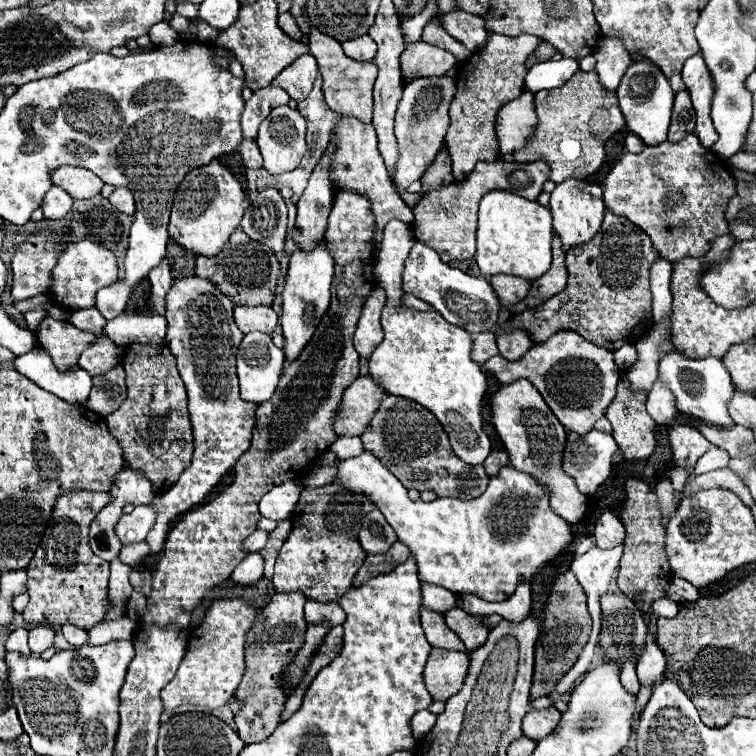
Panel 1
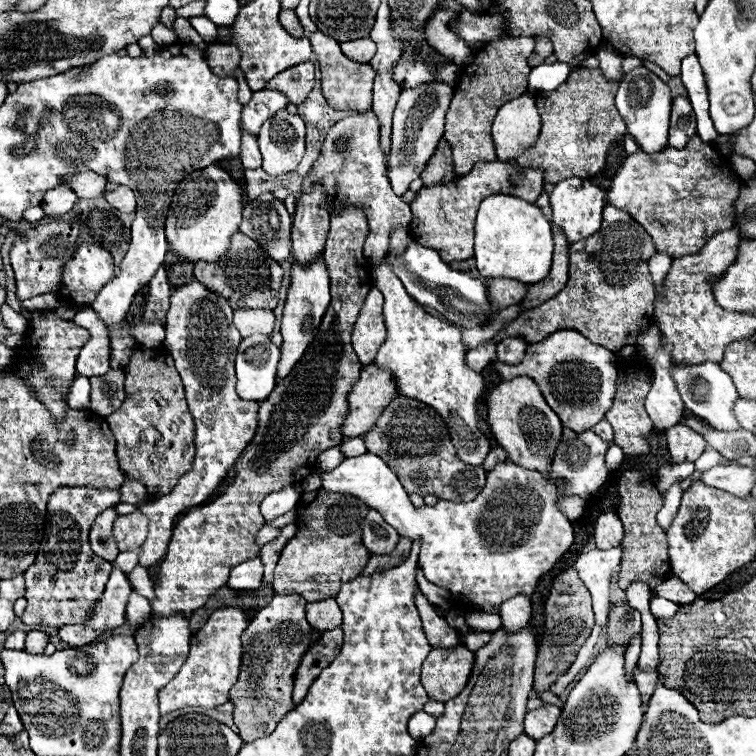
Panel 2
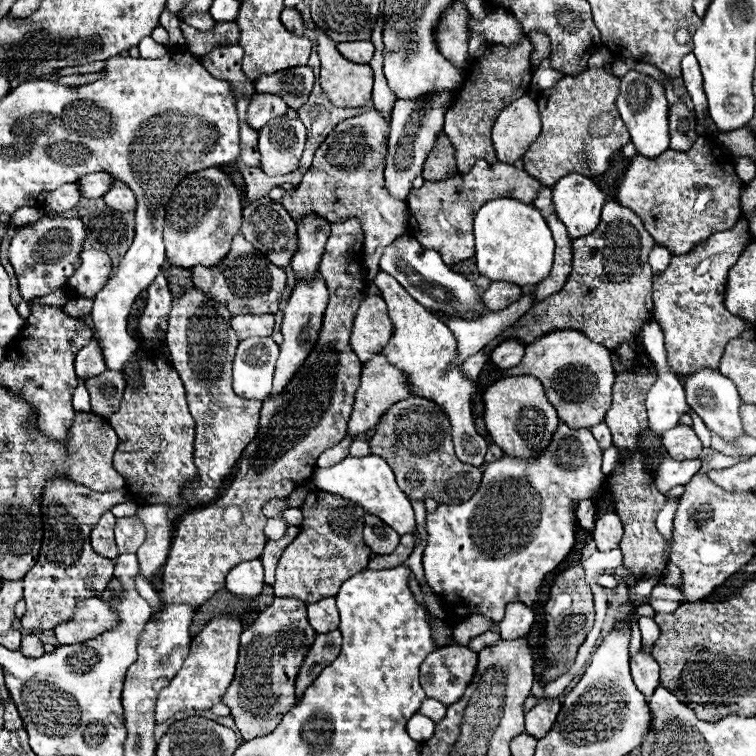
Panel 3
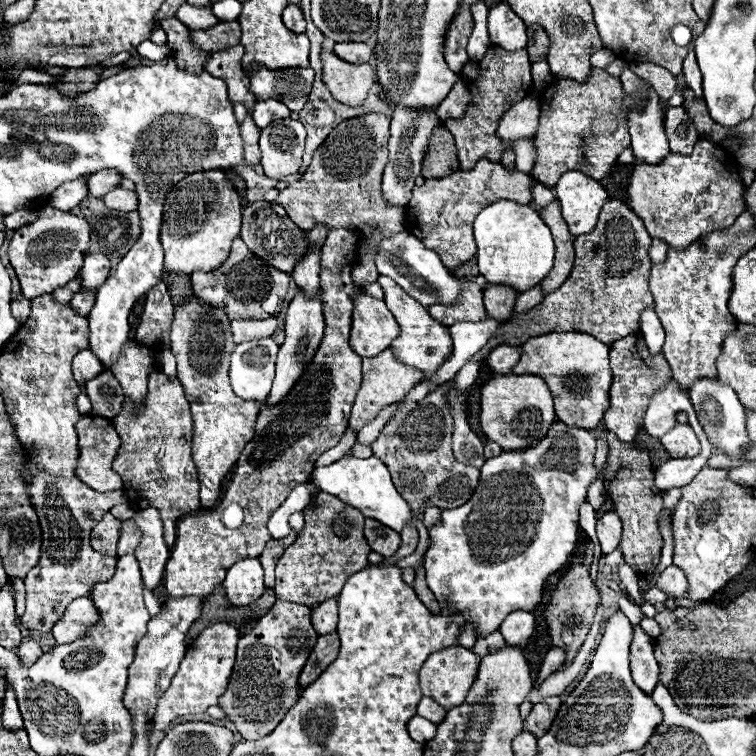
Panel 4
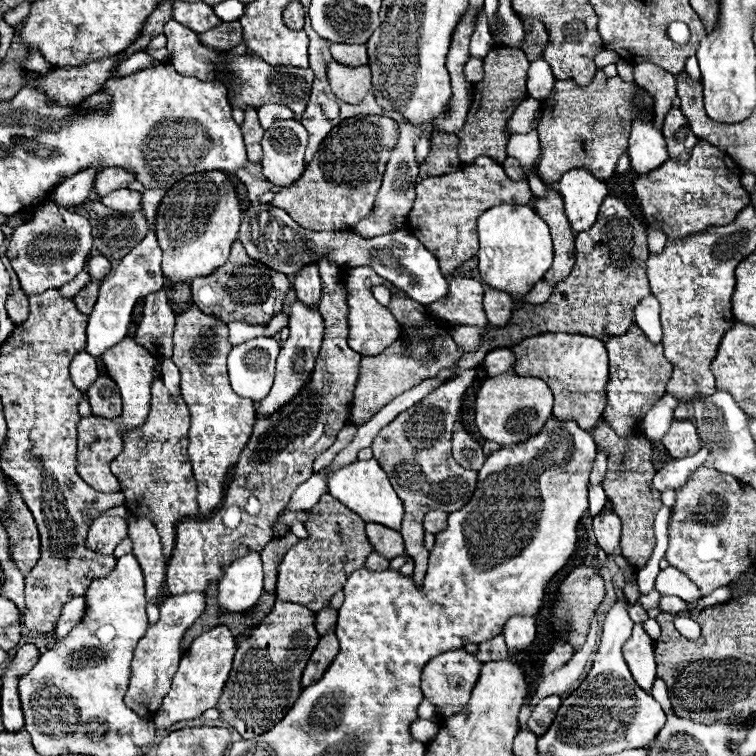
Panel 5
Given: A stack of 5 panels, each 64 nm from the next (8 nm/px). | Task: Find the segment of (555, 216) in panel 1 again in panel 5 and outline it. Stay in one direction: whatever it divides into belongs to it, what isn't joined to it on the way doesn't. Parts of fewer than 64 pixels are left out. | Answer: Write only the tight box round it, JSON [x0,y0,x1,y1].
[556,168,608,234]

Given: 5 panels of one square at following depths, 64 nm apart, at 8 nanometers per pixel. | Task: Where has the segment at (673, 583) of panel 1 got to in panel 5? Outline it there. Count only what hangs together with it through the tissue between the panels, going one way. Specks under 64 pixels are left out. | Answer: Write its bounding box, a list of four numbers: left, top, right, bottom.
[638,592,660,610]

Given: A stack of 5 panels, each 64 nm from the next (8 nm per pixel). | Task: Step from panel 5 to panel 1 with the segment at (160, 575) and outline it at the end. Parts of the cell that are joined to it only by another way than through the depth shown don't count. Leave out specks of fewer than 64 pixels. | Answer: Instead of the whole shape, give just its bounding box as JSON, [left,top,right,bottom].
[146,276,258,560]

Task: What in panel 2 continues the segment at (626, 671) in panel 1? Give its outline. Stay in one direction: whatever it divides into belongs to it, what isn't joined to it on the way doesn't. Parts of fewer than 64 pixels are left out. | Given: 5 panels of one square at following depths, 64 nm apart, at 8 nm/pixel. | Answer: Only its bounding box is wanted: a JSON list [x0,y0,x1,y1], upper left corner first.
[626,636,640,678]

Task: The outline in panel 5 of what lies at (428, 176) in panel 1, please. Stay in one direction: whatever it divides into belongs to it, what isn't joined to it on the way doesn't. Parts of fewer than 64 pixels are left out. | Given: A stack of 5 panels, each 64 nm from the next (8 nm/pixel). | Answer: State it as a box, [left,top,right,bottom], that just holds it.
[420,132,462,178]

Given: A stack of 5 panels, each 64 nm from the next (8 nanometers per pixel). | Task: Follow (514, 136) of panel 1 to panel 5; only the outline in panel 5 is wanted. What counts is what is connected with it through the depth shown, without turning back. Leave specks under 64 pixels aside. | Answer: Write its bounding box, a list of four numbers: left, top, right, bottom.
[502,98,540,180]

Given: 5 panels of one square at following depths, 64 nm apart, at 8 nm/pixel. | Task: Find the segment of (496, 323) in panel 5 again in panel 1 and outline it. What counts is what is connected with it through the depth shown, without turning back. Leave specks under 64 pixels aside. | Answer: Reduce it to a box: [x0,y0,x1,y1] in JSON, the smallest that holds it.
[490,274,530,306]

